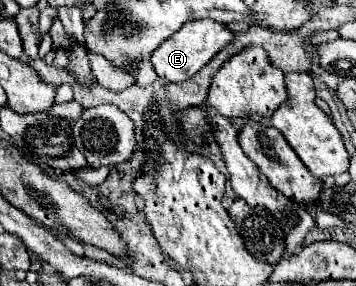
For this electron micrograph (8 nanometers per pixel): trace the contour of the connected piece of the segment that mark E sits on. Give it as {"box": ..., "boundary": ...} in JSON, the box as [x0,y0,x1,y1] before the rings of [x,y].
{"box":[151,20,233,82],"boundary":[[[193,20],[185,24],[179,32],[175,32],[171,38],[167,38],[153,54],[151,64],[159,78],[165,78],[169,82],[185,82],[195,72],[199,72],[229,40],[233,38],[233,32],[229,32],[221,22],[215,20]]]}

